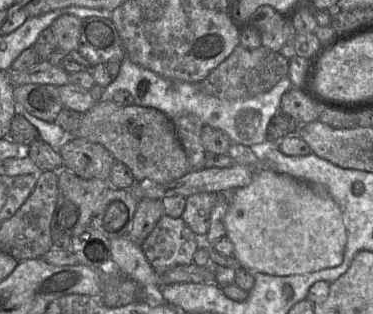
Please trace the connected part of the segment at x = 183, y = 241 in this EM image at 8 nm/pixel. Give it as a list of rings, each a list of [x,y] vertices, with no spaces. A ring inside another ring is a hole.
[[[164,214],[140,247],[159,275],[176,266],[192,264],[193,256],[200,247],[200,239],[181,218],[172,218]]]

